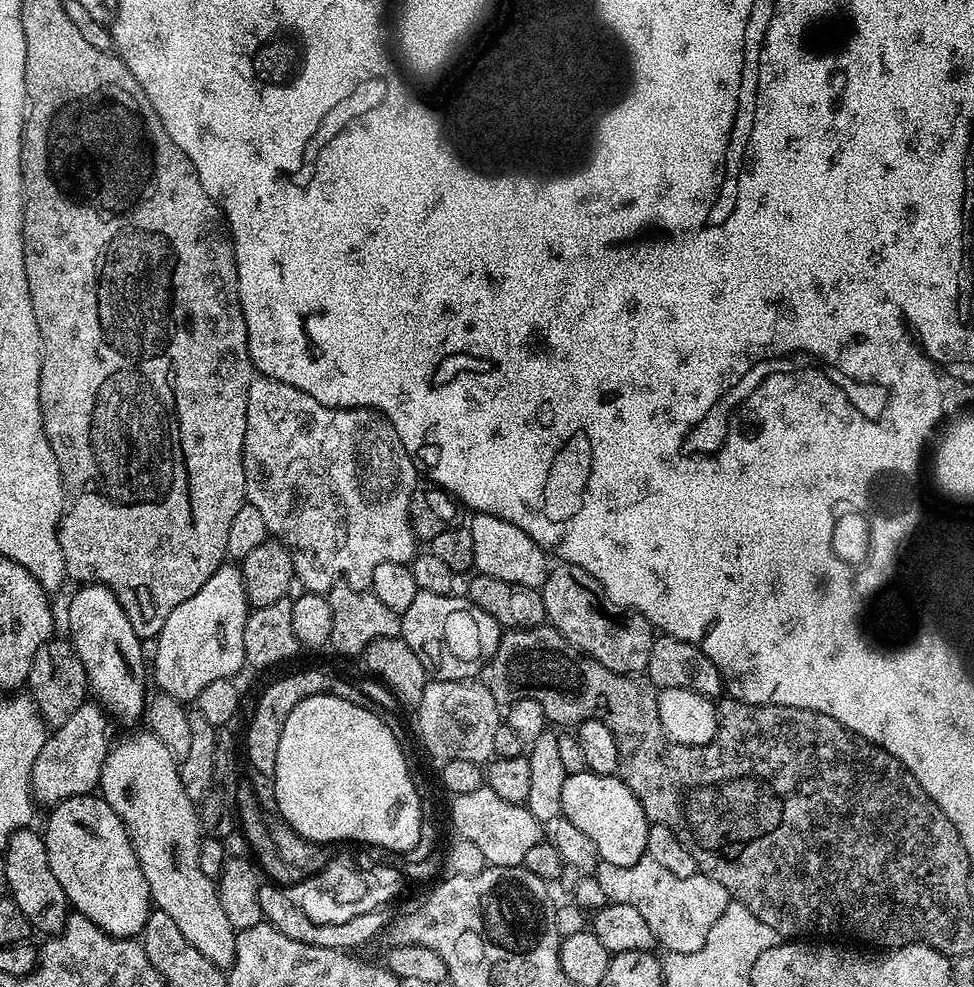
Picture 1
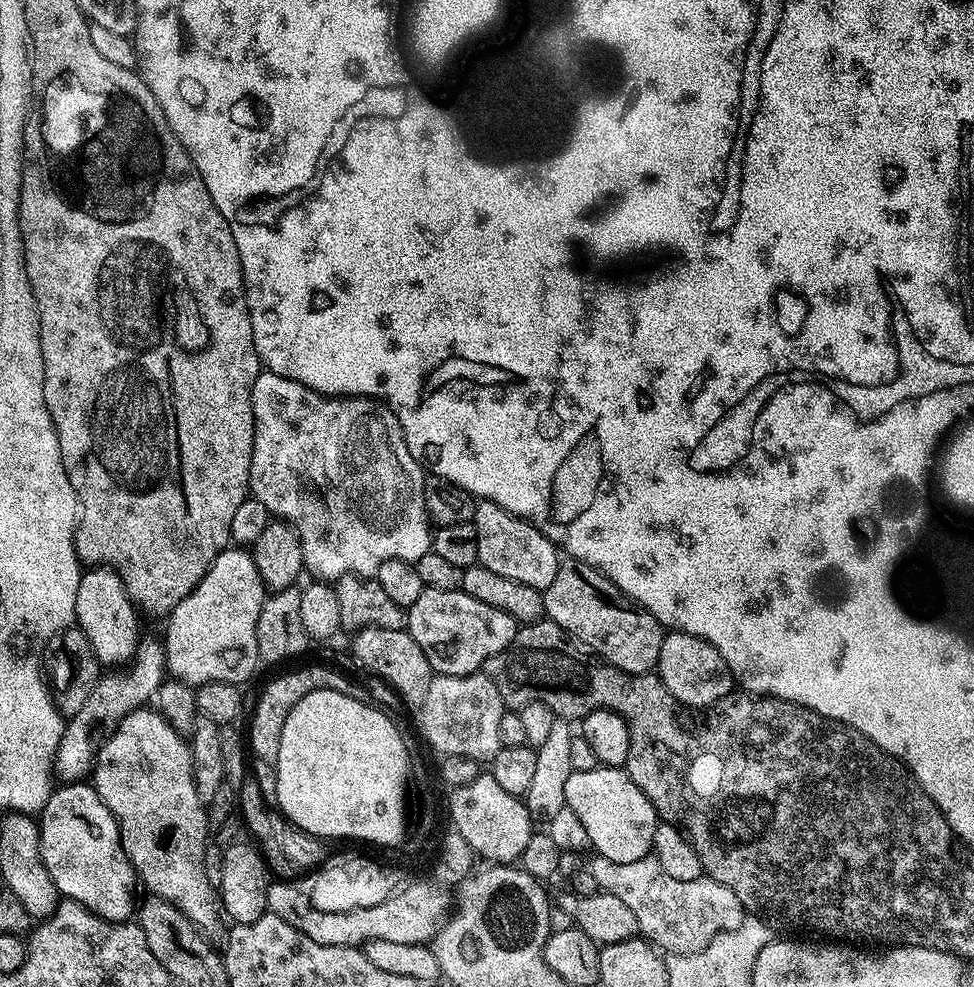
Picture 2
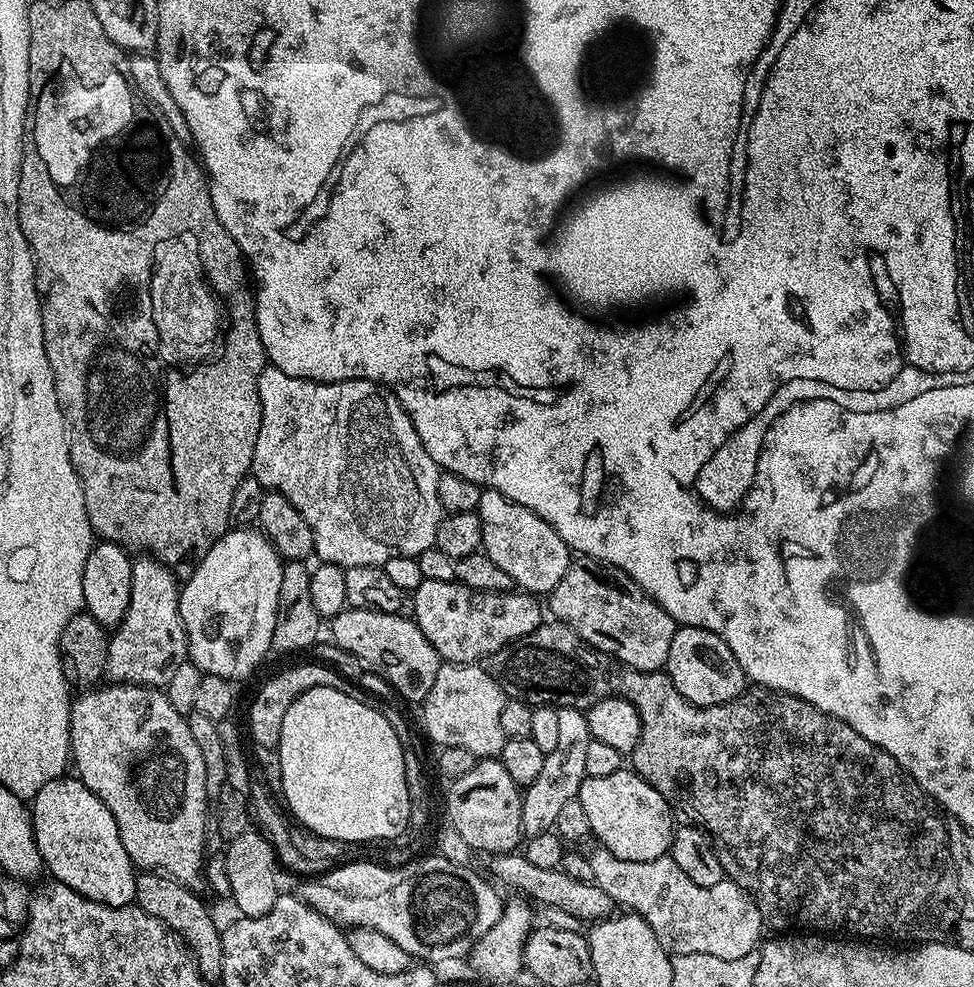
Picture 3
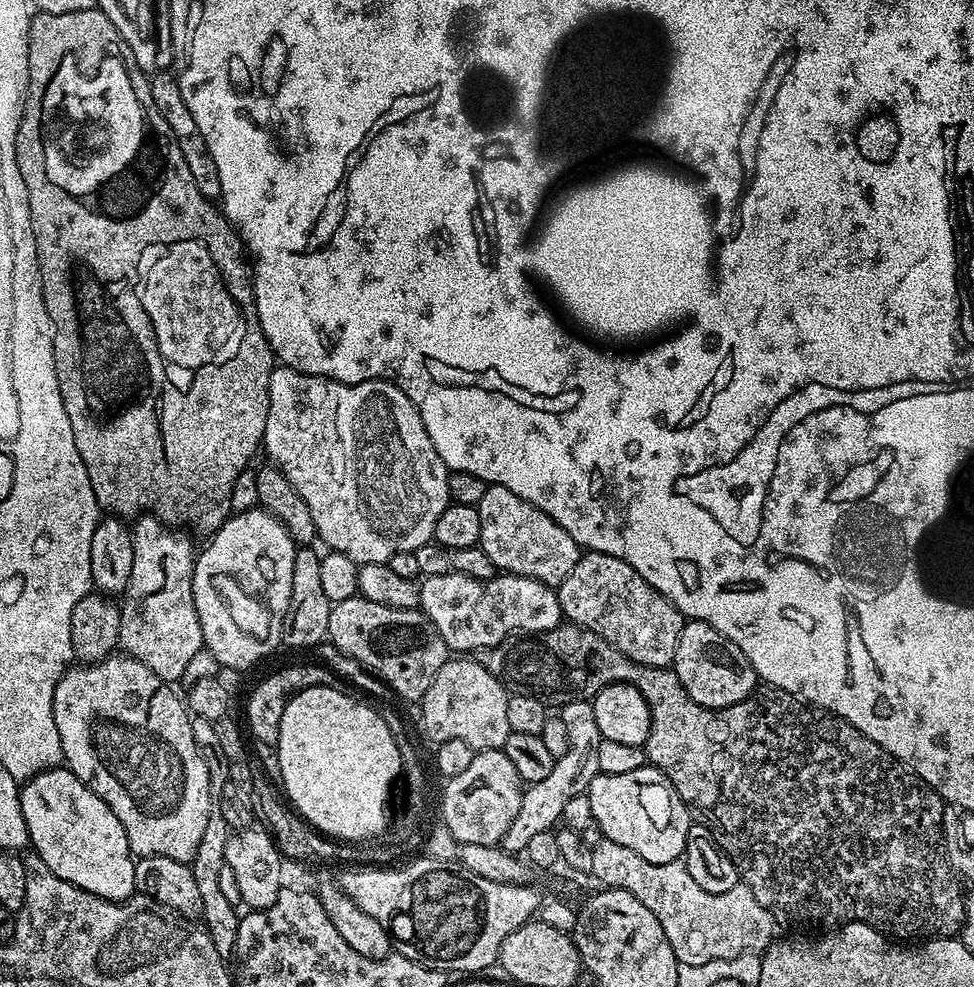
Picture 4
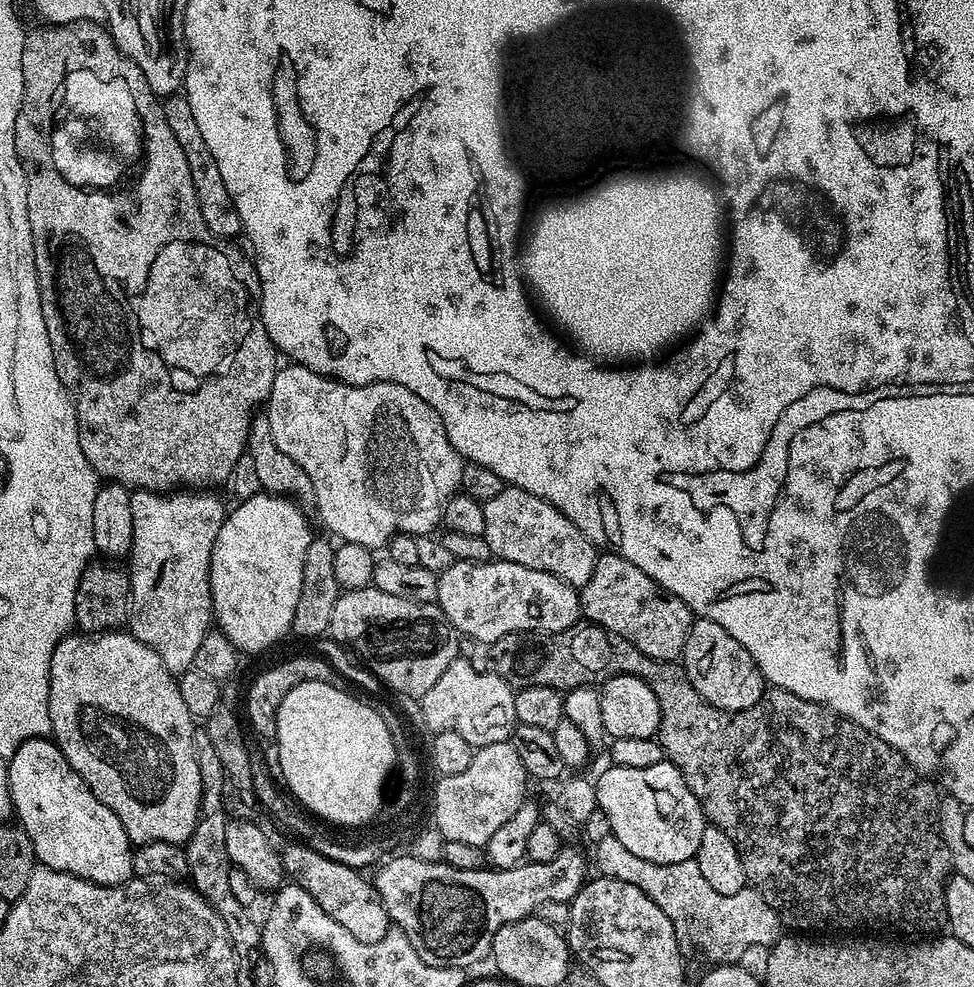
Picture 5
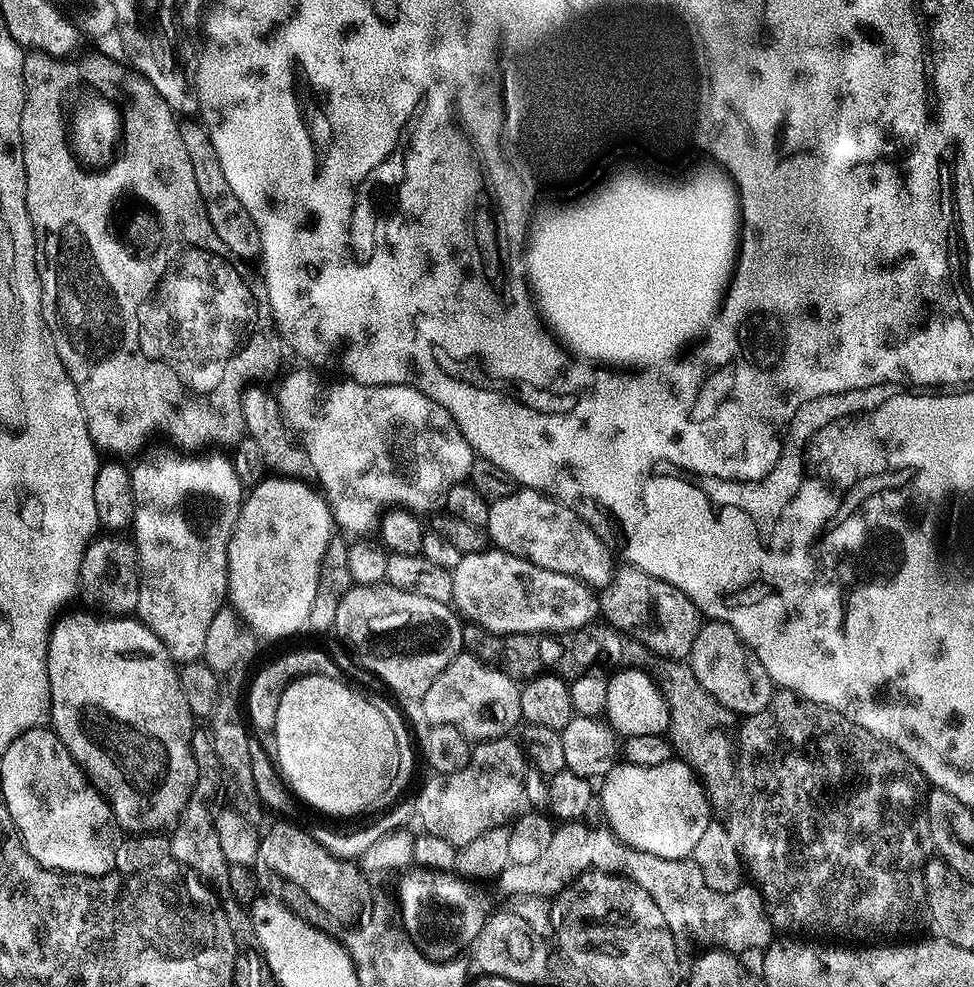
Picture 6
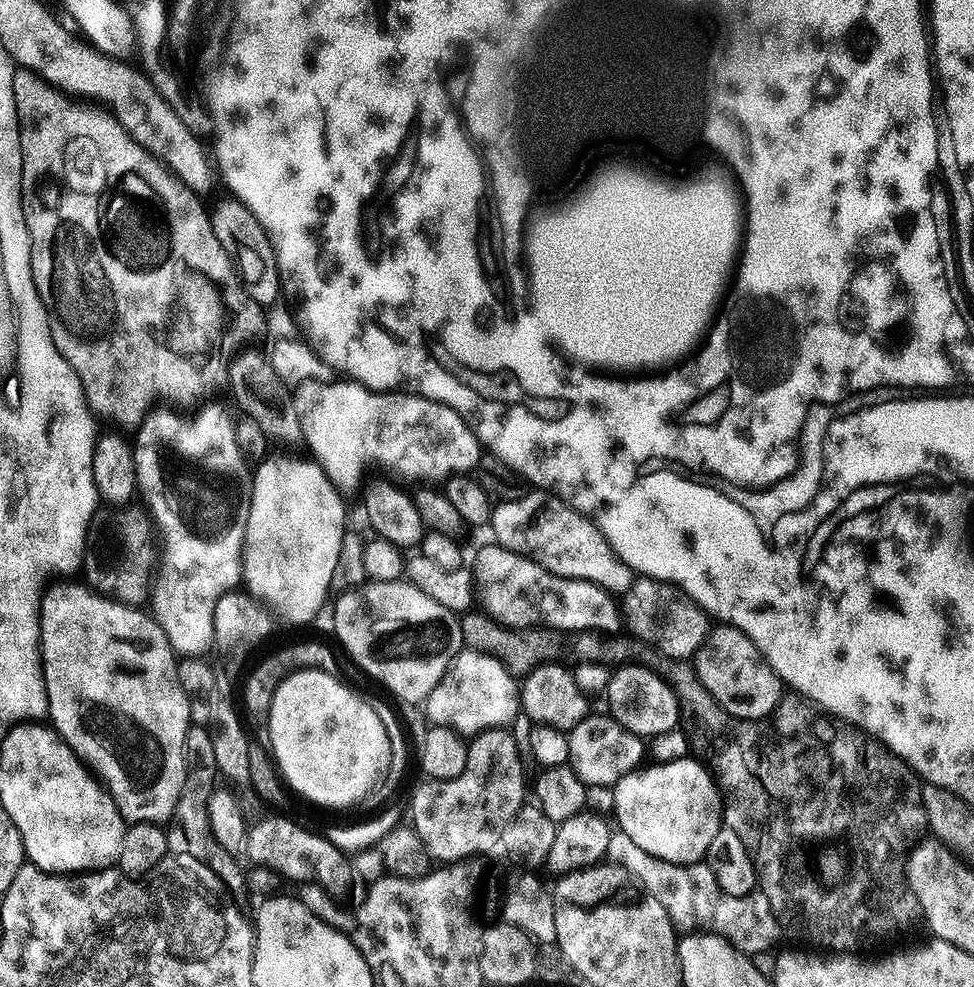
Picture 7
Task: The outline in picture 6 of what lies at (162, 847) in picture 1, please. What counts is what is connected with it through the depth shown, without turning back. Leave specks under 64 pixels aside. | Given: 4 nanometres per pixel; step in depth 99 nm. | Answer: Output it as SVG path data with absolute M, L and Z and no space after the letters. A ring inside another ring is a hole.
M83 611L57 619L48 633L51 727L112 807L112 819L123 831L163 833L183 817L196 776L191 752L194 717L180 689L180 673L166 646L139 618Z

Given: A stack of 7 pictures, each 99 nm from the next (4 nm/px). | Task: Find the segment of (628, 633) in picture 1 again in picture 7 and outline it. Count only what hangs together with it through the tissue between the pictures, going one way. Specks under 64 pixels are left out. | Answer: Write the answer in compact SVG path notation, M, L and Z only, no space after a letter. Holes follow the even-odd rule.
M637 575L633 579L630 590L626 590L622 594L622 618L626 623L627 629L636 639L648 644L651 648L658 649L662 654L670 654L670 658L682 658L683 660L696 655L710 631L710 617L707 612L702 611L676 585L669 584L666 580L656 580L652 576Z

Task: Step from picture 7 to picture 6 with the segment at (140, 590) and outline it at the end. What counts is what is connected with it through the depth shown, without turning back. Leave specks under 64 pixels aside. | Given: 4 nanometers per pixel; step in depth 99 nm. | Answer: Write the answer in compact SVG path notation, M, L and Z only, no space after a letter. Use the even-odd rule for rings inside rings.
M124 534L97 535L89 540L88 549L84 551L82 566L80 567L80 586L78 589L79 599L84 599L89 609L100 614L109 616L128 616L135 613L138 606L138 594L140 593L140 554L135 543L122 536Z

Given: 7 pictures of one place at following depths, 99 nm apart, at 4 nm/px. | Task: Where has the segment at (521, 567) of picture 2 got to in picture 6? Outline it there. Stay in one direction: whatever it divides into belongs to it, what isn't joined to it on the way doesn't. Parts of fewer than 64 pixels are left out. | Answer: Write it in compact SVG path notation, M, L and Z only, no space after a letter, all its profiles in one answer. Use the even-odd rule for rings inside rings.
M517 487L514 494L506 498L498 498L488 505L488 523L486 536L501 552L509 552L526 562L534 562L534 566L542 566L542 570L554 570L558 574L573 576L593 590L602 590L611 582L614 575L612 564L613 549L604 543L602 537L594 534L594 530L574 510L545 492L535 492L532 488Z

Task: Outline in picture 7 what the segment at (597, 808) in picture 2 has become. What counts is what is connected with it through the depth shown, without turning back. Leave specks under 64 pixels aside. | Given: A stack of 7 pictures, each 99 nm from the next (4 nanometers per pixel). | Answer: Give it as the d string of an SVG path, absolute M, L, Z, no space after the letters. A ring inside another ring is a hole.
M689 758L687 760L679 760L678 762L666 762L665 764L653 763L652 768L641 769L639 772L626 775L614 785L616 792L616 818L622 824L622 828L631 843L642 846L642 850L646 850L646 854L662 858L666 862L674 862L675 864L699 864L713 851L712 843L716 836L721 835L722 825L725 823L724 806L725 799L720 791L720 785L717 784L715 776L708 771L707 767L699 759Z

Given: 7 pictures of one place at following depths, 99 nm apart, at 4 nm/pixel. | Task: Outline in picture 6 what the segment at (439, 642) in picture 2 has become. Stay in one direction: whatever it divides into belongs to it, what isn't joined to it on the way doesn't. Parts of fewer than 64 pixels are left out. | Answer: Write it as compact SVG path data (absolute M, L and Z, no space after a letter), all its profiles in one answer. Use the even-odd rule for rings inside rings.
M492 546L483 552L475 552L474 554L464 554L462 562L458 562L456 568L451 569L452 581L454 582L454 594L452 595L452 604L455 611L459 613L465 621L482 626L487 632L497 632L500 636L506 634L518 634L519 632L550 632L559 634L562 632L572 632L576 628L589 627L600 616L600 602L597 593L588 585L580 580L576 580L573 576L566 574L558 574L554 570L542 570L542 566L534 566L534 562L526 562L522 558L518 558L509 552L501 552L499 548Z

